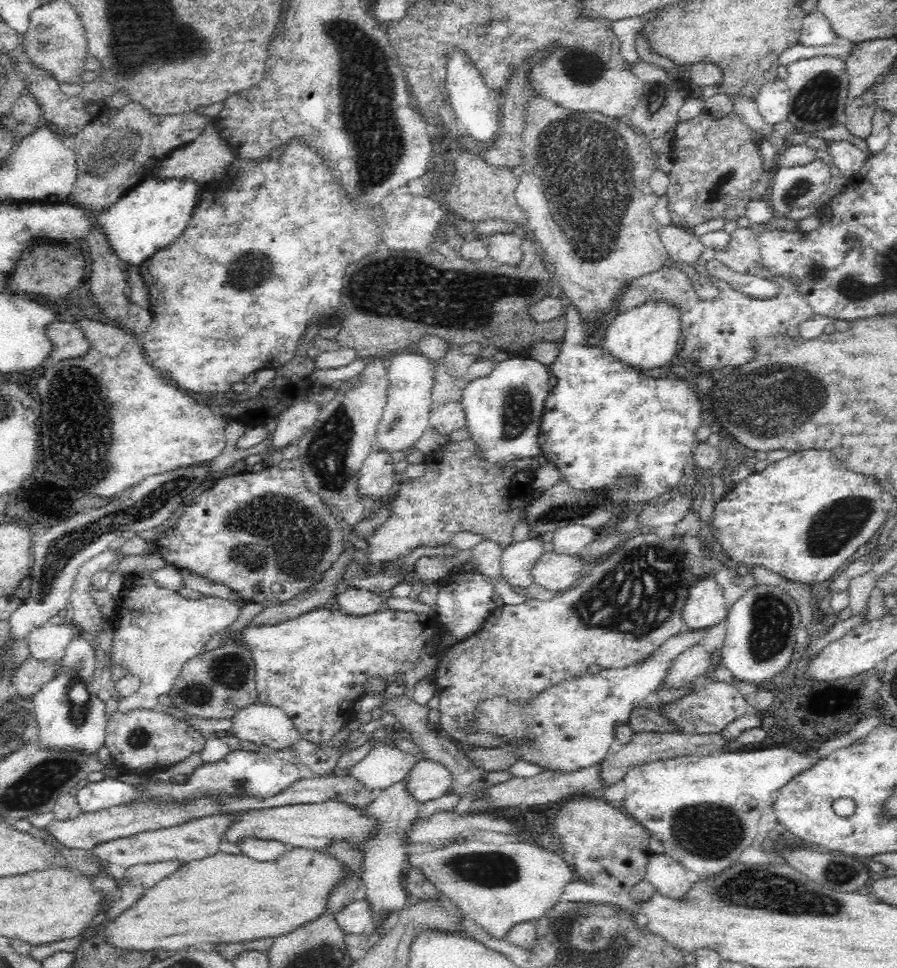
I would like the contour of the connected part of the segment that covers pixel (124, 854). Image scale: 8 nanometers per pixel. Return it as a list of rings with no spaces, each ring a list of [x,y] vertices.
[[[224,815],[209,816],[194,819],[178,826],[138,832],[130,836],[100,842],[88,849],[101,864],[118,864],[124,868],[130,868],[137,864],[154,864],[171,860],[190,862],[212,856],[218,852],[220,843],[218,832],[222,832],[222,828],[226,828]]]

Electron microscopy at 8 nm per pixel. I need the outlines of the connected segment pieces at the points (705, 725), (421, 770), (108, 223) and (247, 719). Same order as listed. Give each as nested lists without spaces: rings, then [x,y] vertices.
[[[705,677],[699,682],[694,682],[695,691],[684,696],[681,701],[660,706],[658,712],[669,716],[676,724],[681,726],[679,732],[686,734],[706,734],[722,732],[730,722],[734,722],[736,718],[750,713],[751,709],[748,701],[744,698],[736,688],[723,683],[715,682]]]
[[[419,759],[404,780],[404,791],[416,802],[426,802],[446,794],[451,780],[450,771],[440,764]]]
[[[150,176],[101,216],[101,224],[105,224],[110,244],[123,265],[140,266],[142,260],[148,260],[155,252],[172,244],[184,234],[200,202],[202,190],[198,184],[197,178],[193,177],[160,179]]]
[[[261,702],[251,704],[237,712],[232,718],[233,734],[242,740],[248,740],[254,743],[269,744],[274,749],[280,749],[281,746],[287,746],[292,740],[296,740],[296,731],[290,726],[290,719],[280,709],[272,705],[265,705]]]

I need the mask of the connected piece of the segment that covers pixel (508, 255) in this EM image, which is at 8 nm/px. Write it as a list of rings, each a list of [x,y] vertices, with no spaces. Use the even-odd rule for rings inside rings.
[[[518,231],[496,232],[481,237],[486,243],[488,256],[510,268],[518,268],[523,259],[523,236]]]

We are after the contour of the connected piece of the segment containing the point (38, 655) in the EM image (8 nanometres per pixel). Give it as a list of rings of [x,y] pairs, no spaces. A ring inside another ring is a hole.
[[[50,624],[30,630],[27,635],[27,647],[31,657],[38,660],[62,659],[65,657],[70,642],[79,634],[74,625]]]

